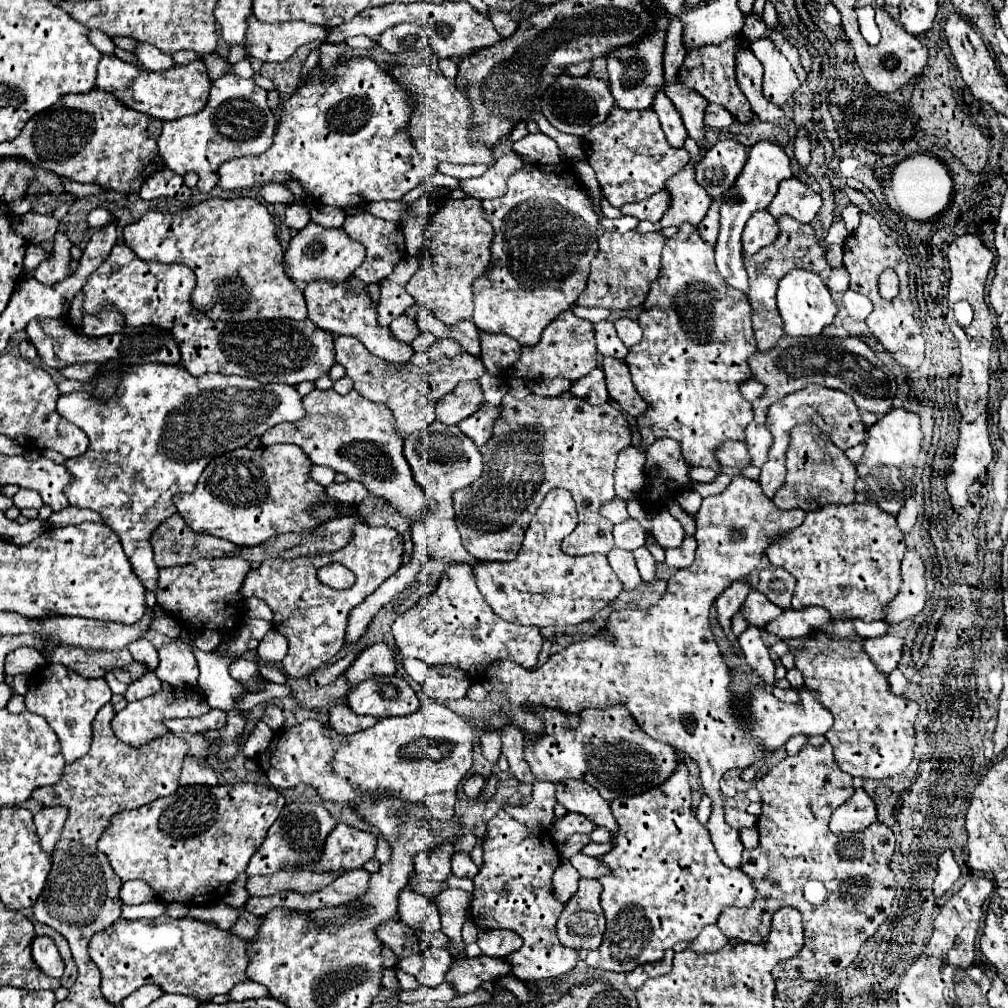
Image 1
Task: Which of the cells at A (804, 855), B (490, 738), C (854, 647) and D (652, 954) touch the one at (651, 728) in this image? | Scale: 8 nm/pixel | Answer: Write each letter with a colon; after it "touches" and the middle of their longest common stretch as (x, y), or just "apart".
A: touches (741, 857)
B: touches (492, 729)
C: touches (822, 705)
D: touches (716, 851)

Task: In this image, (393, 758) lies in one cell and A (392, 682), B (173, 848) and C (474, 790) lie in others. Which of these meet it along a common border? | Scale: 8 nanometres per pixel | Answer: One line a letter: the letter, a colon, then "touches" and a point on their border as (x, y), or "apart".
A: touches (398, 715)
B: touches (272, 787)
C: touches (462, 780)

